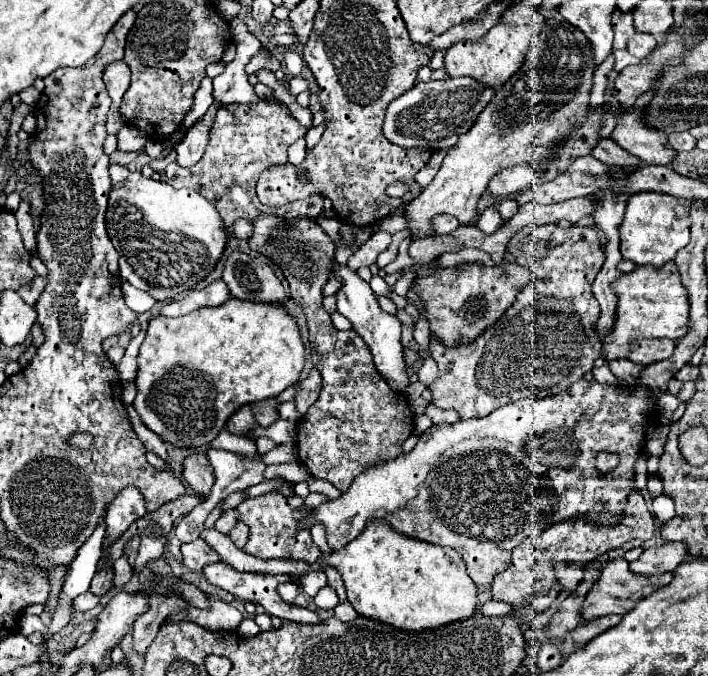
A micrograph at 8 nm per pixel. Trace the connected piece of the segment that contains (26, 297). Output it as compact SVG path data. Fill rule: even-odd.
M38 276L36 280L32 280L32 282L24 284L24 286L18 290L18 294L22 296L22 300L24 300L26 304L34 306L34 304L38 302L38 298L40 298L42 290L46 288L46 284L48 284L48 278L44 278L44 276Z

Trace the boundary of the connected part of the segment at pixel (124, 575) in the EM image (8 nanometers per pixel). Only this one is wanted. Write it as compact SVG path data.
M122 554L116 562L114 562L114 586L122 588L126 582L130 582L132 578L132 566L128 562L128 556Z

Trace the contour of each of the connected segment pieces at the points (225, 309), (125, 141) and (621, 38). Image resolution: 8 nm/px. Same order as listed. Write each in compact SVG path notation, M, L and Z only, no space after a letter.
M230 298L228 302L224 302L222 306L216 308L200 308L192 314L180 316L180 318L166 318L166 316L158 316L154 320L150 320L150 326L146 330L146 338L140 346L140 356L138 356L138 376L136 376L136 388L138 388L138 396L134 400L134 408L138 412L138 416L142 418L142 422L156 432L164 442L172 444L174 448L202 448L208 446L218 432L226 426L228 418L242 406L242 404L254 404L266 398L274 398L280 392L284 392L288 386L296 384L300 378L300 372L304 368L304 344L298 332L298 324L296 320L286 312L286 308L278 308L272 304L256 304L256 302L244 302L244 300L236 300Z
M122 126L118 136L118 150L122 152L138 152L144 148L144 134L134 126Z
M614 10L612 26L614 26L614 48L626 48L626 40L636 32L632 26L630 12Z

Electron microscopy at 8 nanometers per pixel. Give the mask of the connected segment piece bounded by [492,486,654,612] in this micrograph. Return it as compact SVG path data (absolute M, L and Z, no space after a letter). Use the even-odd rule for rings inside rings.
M634 486L630 492L630 498L622 510L622 522L616 526L598 526L596 522L582 522L582 520L564 520L560 524L550 526L544 530L538 538L526 538L520 546L516 546L512 564L494 578L492 582L492 598L510 602L512 606L518 606L526 596L532 596L532 606L536 612L544 612L550 608L550 604L560 594L560 584L554 576L554 564L556 562L576 562L580 566L586 566L594 558L606 554L608 550L622 546L624 542L632 538L648 540L654 534L654 518Z

